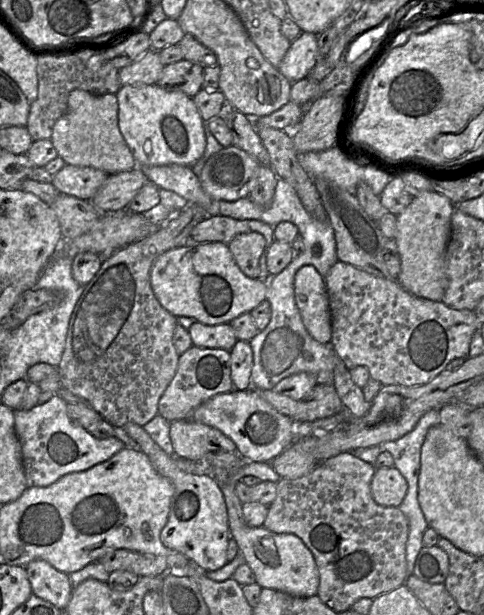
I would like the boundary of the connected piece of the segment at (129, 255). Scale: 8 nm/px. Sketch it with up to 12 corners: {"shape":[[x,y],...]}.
{"shape":[[188,204],[103,257],[69,320],[60,388],[143,427],[176,373],[159,255],[207,215]]}

